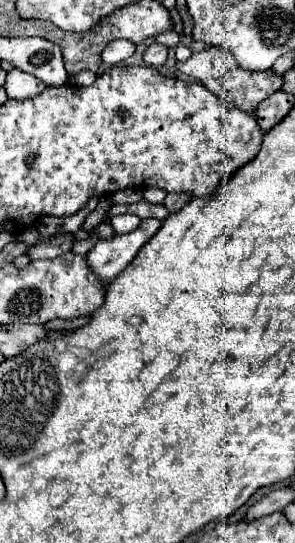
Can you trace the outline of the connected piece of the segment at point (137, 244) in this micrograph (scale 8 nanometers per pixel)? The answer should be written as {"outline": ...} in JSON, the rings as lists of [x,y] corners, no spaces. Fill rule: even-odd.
{"outline":[[[146,218],[130,234],[116,234],[112,240],[96,242],[96,246],[84,258],[92,274],[96,274],[96,278],[102,282],[102,286],[108,286],[112,278],[116,278],[130,266],[132,258],[158,232],[160,226],[160,220]]]}

